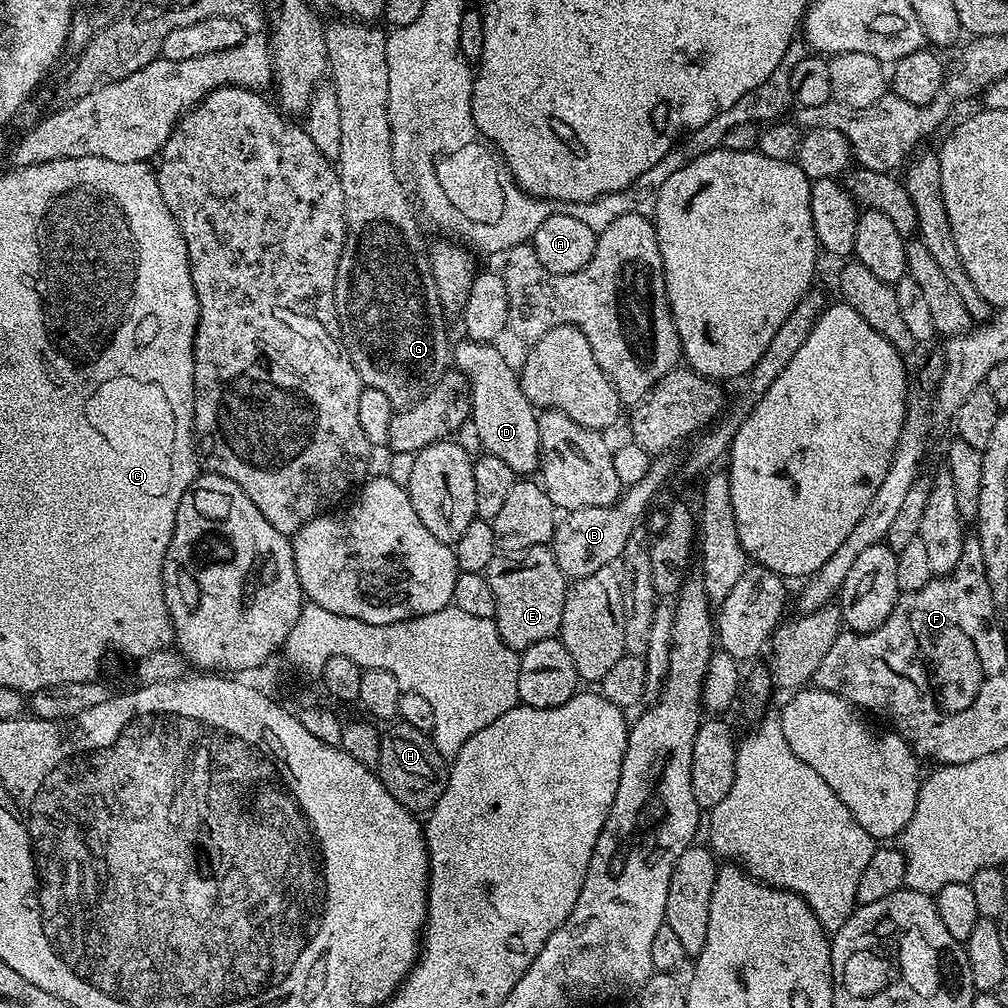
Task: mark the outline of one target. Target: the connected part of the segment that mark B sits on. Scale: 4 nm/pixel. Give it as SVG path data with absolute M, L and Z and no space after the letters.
M674 447L668 452L655 453L646 478L627 485L616 503L610 506L571 509L565 515L568 517L565 520L563 517L557 523L550 547L565 578L571 578L573 581L581 580L594 574L594 570L615 565L623 557L626 542L630 542L633 534L643 525L640 523L643 522L652 499L659 494L660 488L667 486L668 479L675 472L679 473L683 469L685 453L680 451L679 447Z

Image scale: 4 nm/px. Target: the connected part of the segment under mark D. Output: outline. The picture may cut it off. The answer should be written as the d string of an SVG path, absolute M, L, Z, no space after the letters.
M467 338L451 349L450 360L464 376L467 391L470 393L470 424L476 427L476 436L484 446L483 451L496 458L501 458L518 476L533 475L540 464L540 439L538 438L537 411L522 392L519 375L510 366L505 356L496 348L497 345L474 342Z

